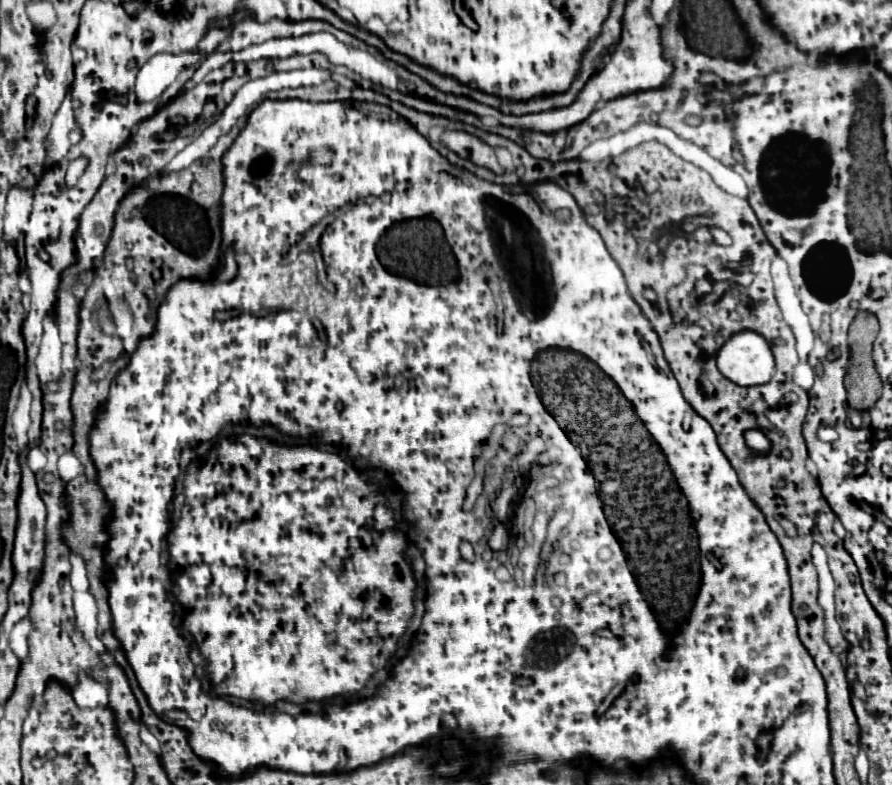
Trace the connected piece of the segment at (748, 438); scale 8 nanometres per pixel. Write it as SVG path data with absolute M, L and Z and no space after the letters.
M749 430L749 432L745 432L745 442L747 442L747 446L749 446L751 450L755 450L755 452L767 452L767 450L769 450L769 440L767 440L767 436L765 436L763 432L759 432L759 430Z

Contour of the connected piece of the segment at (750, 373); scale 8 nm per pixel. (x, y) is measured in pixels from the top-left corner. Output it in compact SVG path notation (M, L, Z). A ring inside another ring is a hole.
M735 332L715 354L717 366L725 378L739 386L757 386L771 380L775 356L759 332Z

